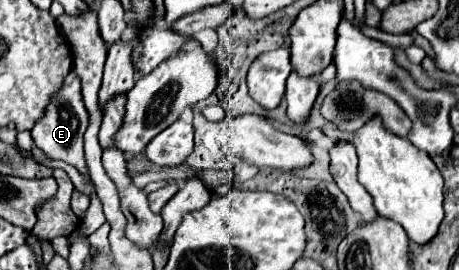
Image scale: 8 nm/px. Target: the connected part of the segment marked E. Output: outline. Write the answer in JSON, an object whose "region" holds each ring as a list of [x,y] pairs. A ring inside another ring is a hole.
{"region":[[[67,74],[63,80],[63,86],[51,96],[51,100],[45,108],[45,114],[37,120],[31,134],[33,134],[35,144],[49,158],[73,164],[81,174],[87,176],[87,166],[85,166],[85,158],[83,158],[83,134],[85,134],[87,124],[89,124],[89,118],[87,118],[87,110],[83,106],[83,98],[81,98],[81,82],[79,82],[77,74]]]}

